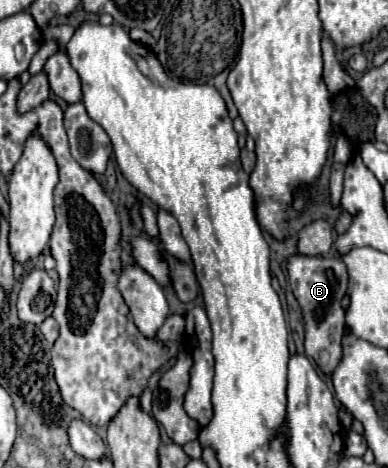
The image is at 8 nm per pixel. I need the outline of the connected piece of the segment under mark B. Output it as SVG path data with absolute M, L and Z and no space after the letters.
M292 256L288 260L288 280L302 310L302 322L306 328L306 356L312 358L326 376L330 376L342 360L342 336L346 322L340 298L348 288L346 266L338 256Z

